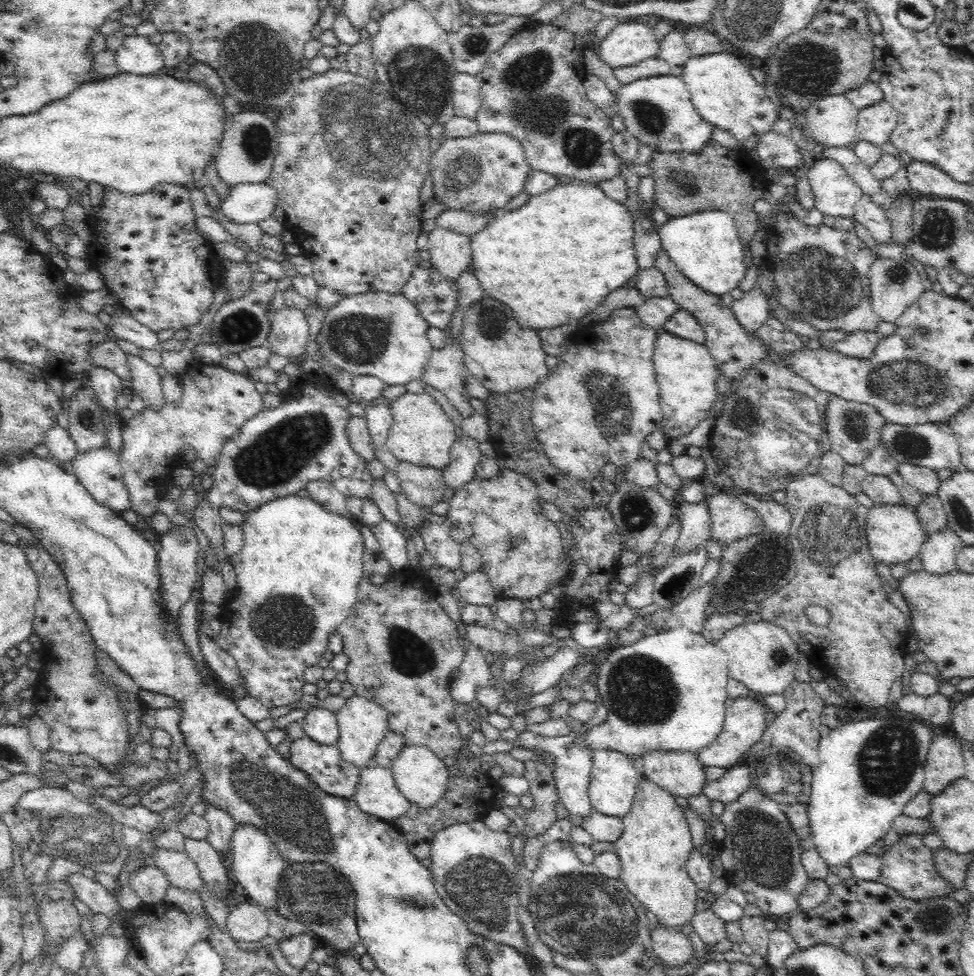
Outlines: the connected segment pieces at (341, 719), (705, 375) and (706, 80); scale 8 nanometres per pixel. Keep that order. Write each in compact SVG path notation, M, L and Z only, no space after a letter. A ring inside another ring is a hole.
M354 695L346 700L344 707L340 708L335 716L339 731L336 746L341 758L360 769L368 767L388 732L387 713L375 702Z
M661 329L656 334L652 363L658 383L662 424L660 428L670 440L678 439L692 432L709 417L709 412L716 400L716 362L704 344L680 338Z
M728 51L689 58L683 64L680 77L700 118L713 128L732 133L738 148L746 152L755 148L760 137L770 131L777 119L776 107L766 95L765 87L756 83L749 68Z

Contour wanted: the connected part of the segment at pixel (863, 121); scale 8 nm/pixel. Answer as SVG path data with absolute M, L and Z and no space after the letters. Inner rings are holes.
M886 100L859 109L856 140L864 140L879 146L889 140L897 124L897 112Z

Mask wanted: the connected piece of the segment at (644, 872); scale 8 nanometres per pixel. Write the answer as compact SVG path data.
M640 776L632 808L628 814L623 816L623 834L619 840L616 840L614 847L614 852L620 863L618 880L625 884L626 888L645 906L648 912L654 914L660 927L681 931L682 926L691 922L691 918L698 912L695 906L696 900L698 900L696 892L699 890L686 870L686 860L693 850L692 836L683 808L674 801L674 797L670 793L646 777Z

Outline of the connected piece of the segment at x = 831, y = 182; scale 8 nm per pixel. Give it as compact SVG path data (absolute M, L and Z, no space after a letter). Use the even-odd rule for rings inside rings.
M815 159L806 174L815 198L815 207L824 216L853 217L863 190L838 162Z

